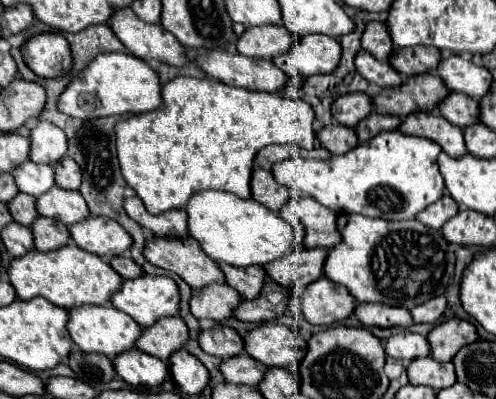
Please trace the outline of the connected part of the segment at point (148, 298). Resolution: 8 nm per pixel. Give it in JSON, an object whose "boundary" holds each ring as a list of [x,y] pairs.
{"boundary":[[[140,275],[126,279],[112,295],[110,305],[130,315],[140,327],[152,325],[160,317],[178,315],[178,287],[170,277]]]}

